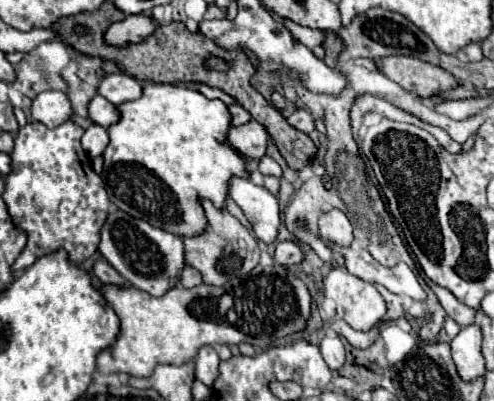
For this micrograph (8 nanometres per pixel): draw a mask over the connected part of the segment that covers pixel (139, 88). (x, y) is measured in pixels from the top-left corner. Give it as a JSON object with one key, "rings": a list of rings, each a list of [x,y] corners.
{"rings":[[[109,74],[107,78],[101,80],[99,94],[111,100],[113,104],[123,104],[127,100],[137,100],[141,98],[143,92],[143,82],[129,74]]]}

